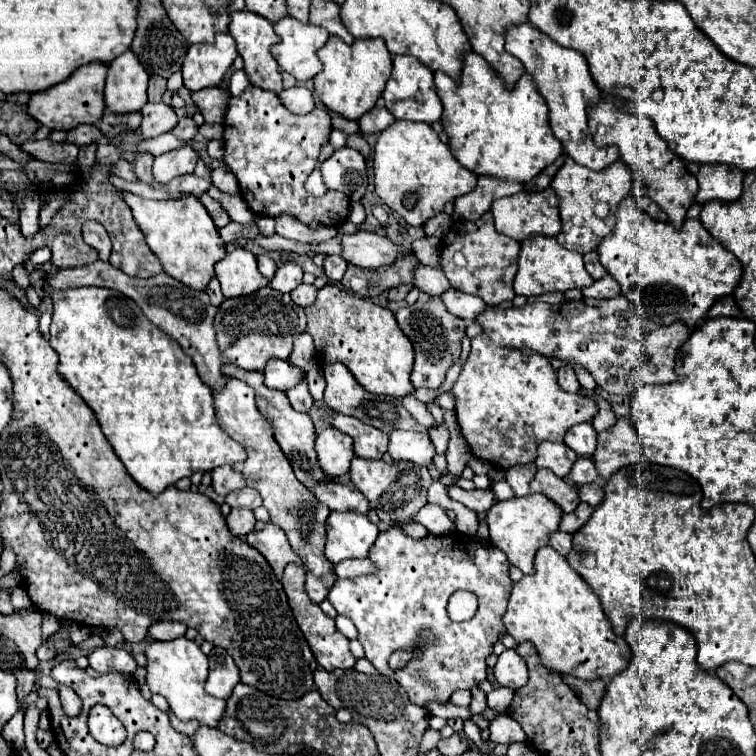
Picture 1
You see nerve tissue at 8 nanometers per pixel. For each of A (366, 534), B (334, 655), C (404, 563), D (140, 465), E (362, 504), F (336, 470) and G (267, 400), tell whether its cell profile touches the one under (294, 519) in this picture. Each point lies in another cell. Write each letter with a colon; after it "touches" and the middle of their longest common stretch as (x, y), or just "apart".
A: touches (325, 541)
B: touches (305, 588)
C: touches (331, 587)
D: touches (227, 433)
E: touches (319, 500)
F: apart
G: touches (272, 429)

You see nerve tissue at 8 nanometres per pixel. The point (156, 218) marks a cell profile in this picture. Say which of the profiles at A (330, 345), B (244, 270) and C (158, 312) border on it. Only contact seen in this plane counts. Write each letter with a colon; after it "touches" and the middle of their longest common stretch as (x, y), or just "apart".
A: apart
B: touches (219, 261)
C: touches (181, 282)

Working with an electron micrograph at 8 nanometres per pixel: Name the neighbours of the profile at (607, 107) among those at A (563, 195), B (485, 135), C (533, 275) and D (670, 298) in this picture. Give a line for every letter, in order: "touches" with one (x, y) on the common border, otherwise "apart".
A: touches (631, 173)
B: apart
C: apart
D: touches (674, 226)

